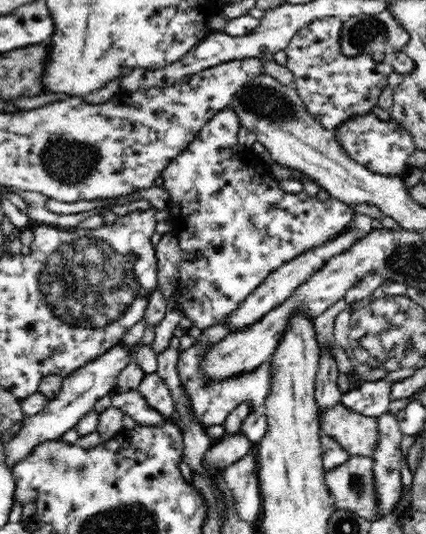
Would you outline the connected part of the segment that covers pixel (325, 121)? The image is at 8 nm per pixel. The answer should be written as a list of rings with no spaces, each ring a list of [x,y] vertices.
[[[321,17],[308,25],[301,27],[286,46],[285,52],[288,61],[286,67],[294,76],[294,89],[299,94],[307,111],[314,116],[315,120],[332,133],[338,133],[338,129],[346,123],[357,120],[358,116],[364,116],[373,112],[378,106],[379,97],[385,87],[388,87],[388,76],[394,72],[392,67],[385,62],[374,62],[370,56],[348,57],[341,52],[340,40],[343,19],[340,17]]]

